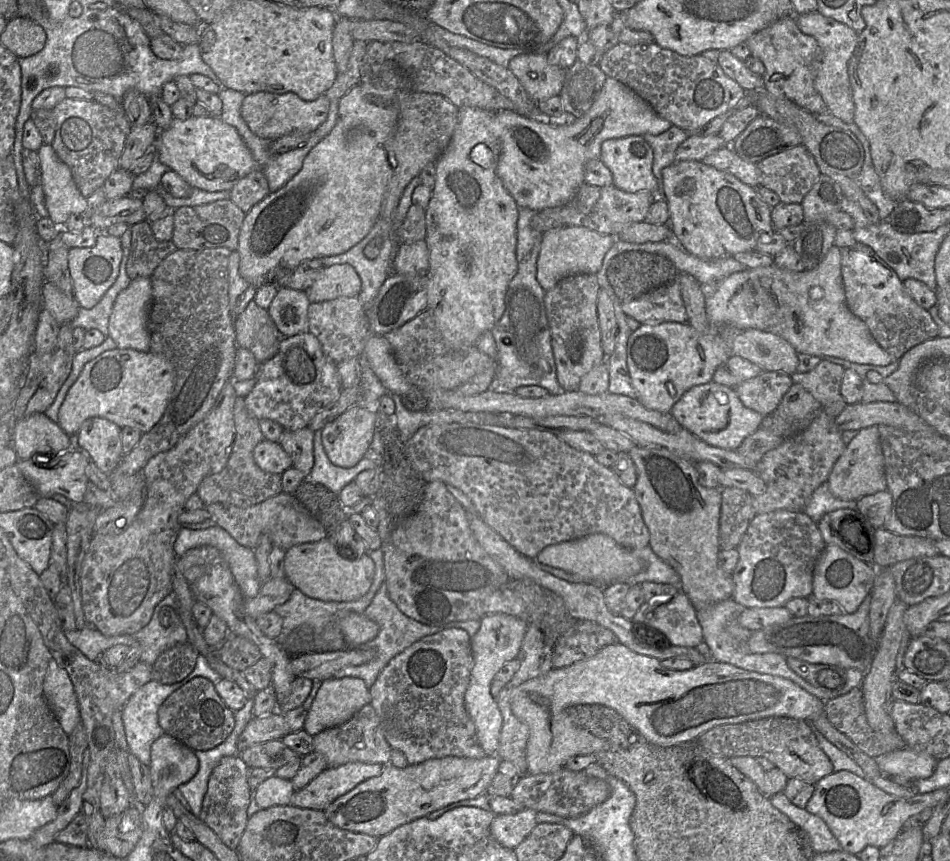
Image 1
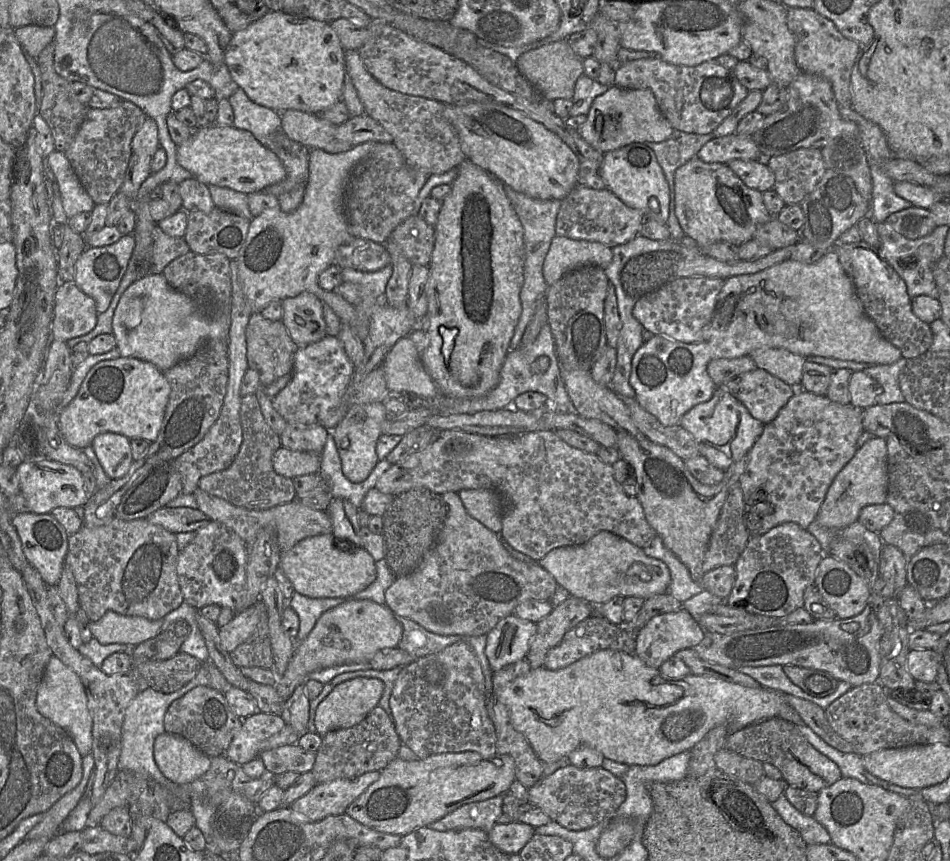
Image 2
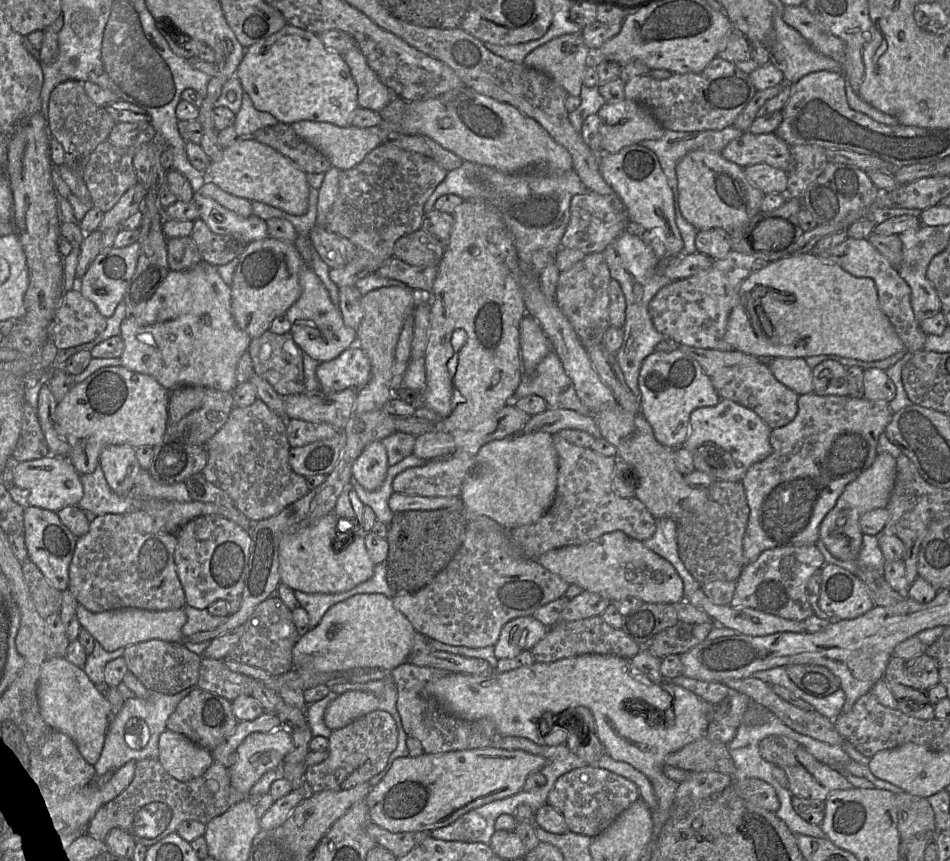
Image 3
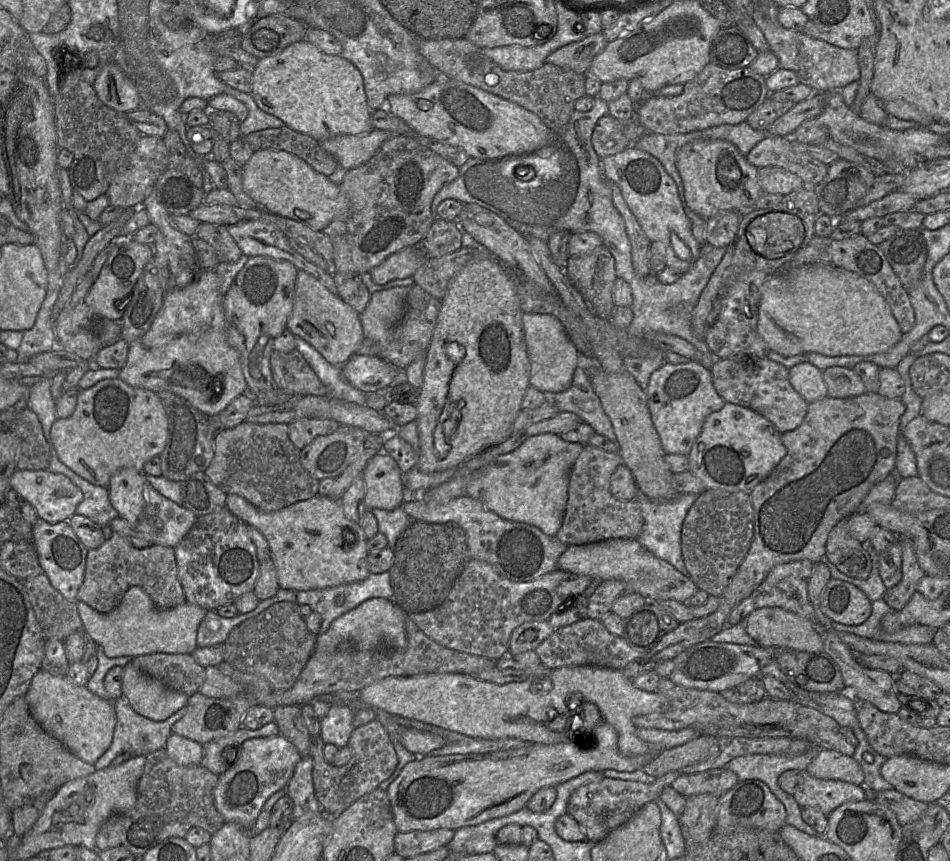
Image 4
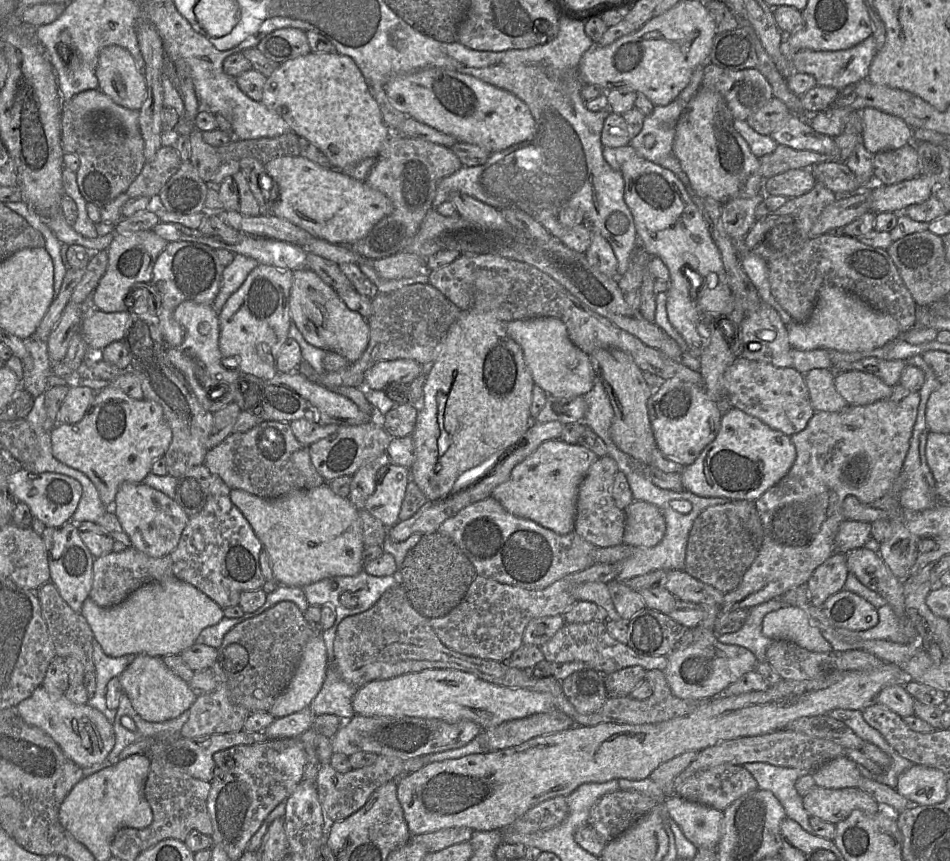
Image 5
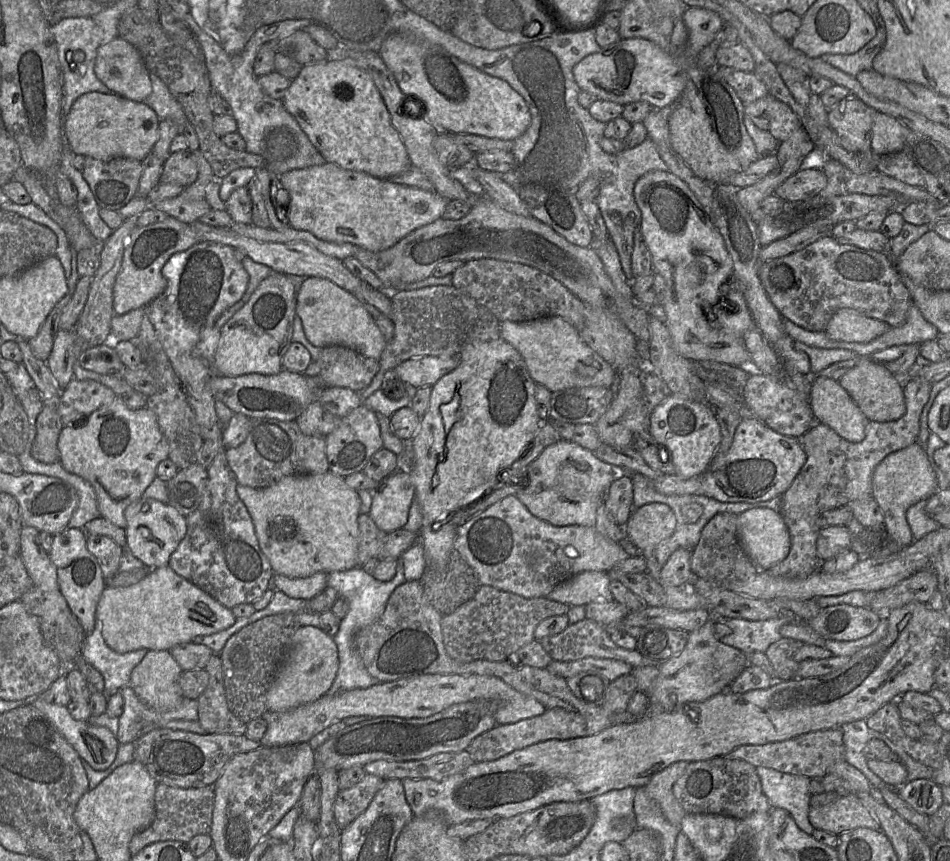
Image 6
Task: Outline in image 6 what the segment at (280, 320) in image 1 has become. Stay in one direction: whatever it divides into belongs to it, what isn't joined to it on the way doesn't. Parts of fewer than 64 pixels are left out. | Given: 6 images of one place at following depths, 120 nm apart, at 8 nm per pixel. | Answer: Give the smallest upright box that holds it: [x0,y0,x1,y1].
[295,277,387,359]

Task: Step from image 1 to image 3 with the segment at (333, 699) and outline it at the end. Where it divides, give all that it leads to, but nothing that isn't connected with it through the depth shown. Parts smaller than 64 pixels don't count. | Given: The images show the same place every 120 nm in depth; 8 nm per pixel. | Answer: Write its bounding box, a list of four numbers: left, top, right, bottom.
[324,690,379,731]

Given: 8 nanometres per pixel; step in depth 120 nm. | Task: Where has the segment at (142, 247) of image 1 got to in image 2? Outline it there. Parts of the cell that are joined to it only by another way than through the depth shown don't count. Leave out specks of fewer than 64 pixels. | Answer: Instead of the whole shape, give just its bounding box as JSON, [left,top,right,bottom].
[151,225,190,274]

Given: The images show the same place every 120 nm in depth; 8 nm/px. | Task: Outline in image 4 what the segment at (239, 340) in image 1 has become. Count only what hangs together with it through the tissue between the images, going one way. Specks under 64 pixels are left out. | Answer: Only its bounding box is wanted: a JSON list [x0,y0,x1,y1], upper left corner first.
[270,349,327,396]

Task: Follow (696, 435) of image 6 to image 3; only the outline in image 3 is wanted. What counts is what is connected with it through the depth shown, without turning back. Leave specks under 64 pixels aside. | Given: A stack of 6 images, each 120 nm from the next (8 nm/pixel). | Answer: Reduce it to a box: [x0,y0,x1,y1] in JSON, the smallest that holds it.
[638,347,721,449]

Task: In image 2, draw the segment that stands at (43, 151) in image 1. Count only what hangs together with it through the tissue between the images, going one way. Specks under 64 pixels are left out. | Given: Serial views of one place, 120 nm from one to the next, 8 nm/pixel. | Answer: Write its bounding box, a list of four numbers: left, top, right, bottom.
[45,150,95,218]

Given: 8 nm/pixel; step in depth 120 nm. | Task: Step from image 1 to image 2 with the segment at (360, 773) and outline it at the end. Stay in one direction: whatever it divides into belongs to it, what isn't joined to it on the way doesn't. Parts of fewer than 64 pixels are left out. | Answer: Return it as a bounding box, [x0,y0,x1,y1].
[291,770,381,822]

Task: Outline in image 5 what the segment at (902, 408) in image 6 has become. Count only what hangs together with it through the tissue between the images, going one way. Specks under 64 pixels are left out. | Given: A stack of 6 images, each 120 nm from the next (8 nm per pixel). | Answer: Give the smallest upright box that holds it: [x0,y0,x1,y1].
[834,370,892,405]

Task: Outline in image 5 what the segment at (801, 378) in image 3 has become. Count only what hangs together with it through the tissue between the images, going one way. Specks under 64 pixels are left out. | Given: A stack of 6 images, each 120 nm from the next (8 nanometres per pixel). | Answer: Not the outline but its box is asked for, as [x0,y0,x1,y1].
[803,368,849,412]

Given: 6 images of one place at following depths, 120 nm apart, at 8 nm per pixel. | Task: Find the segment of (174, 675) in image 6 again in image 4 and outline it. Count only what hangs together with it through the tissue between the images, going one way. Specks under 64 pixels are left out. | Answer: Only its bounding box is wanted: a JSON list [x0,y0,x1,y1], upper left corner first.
[122,662,189,721]

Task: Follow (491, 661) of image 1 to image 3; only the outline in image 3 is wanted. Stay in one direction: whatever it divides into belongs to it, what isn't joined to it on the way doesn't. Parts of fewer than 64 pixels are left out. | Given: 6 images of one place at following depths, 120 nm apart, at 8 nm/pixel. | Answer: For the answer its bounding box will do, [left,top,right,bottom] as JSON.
[494,616,549,660]

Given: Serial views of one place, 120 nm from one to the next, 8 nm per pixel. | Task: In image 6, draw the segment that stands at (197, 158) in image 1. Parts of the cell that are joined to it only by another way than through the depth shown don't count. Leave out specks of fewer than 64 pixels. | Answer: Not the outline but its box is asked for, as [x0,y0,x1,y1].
[279,162,448,252]

